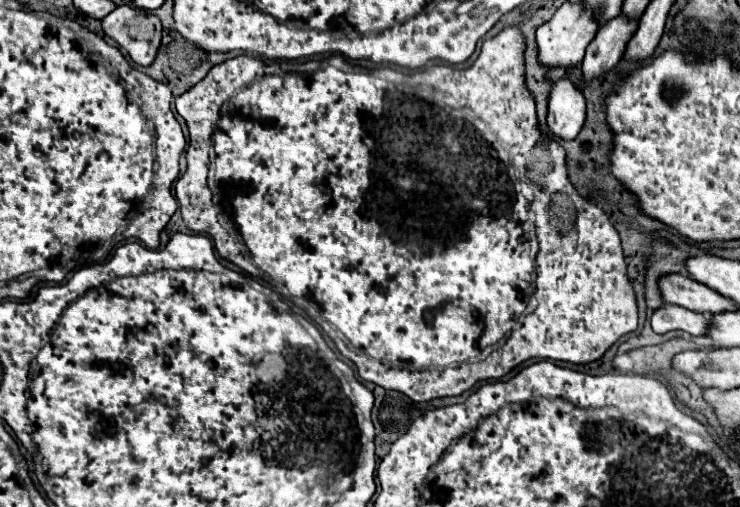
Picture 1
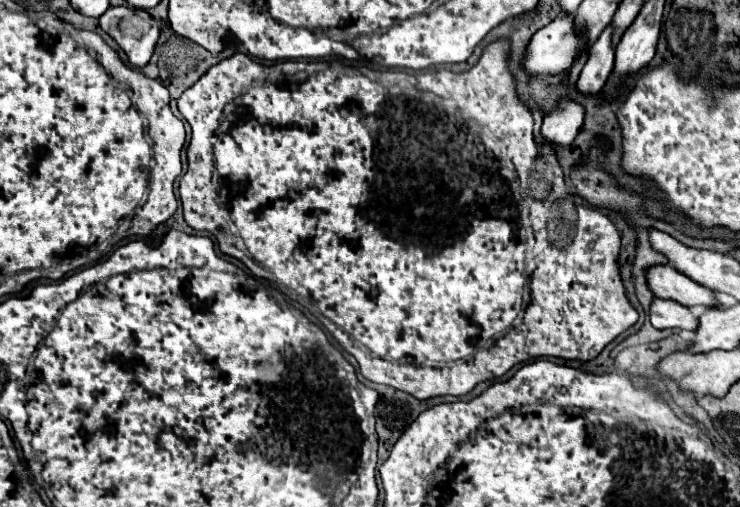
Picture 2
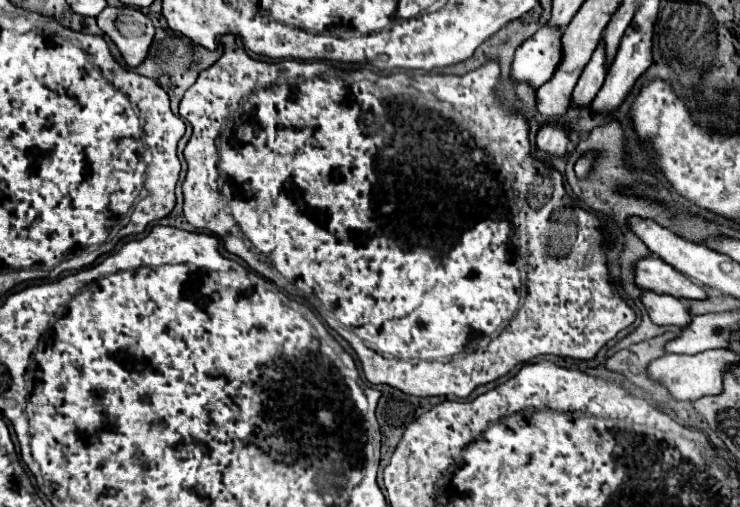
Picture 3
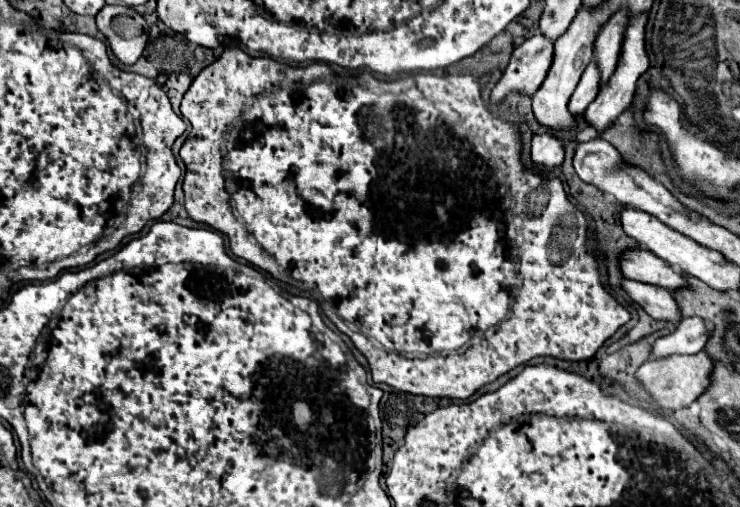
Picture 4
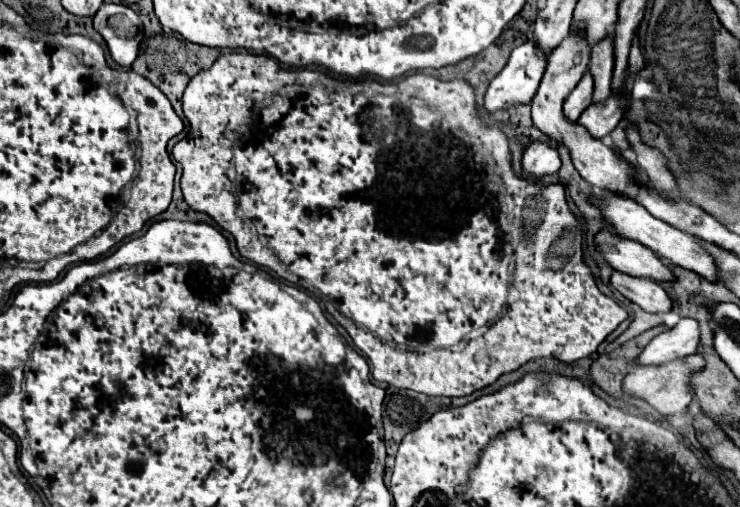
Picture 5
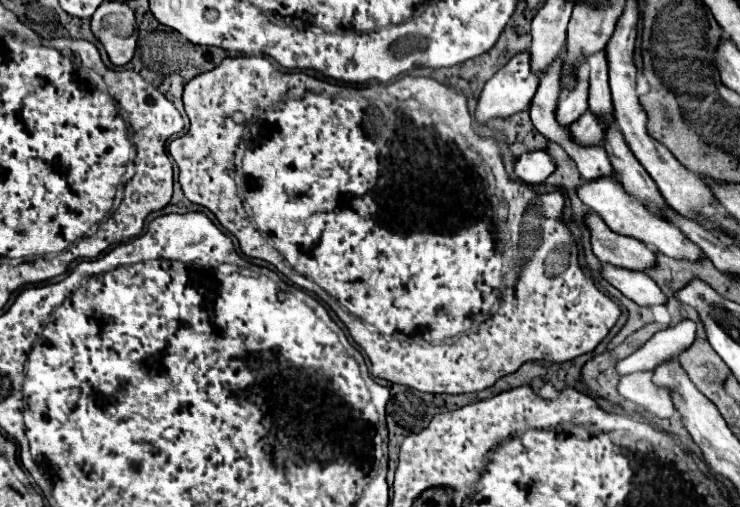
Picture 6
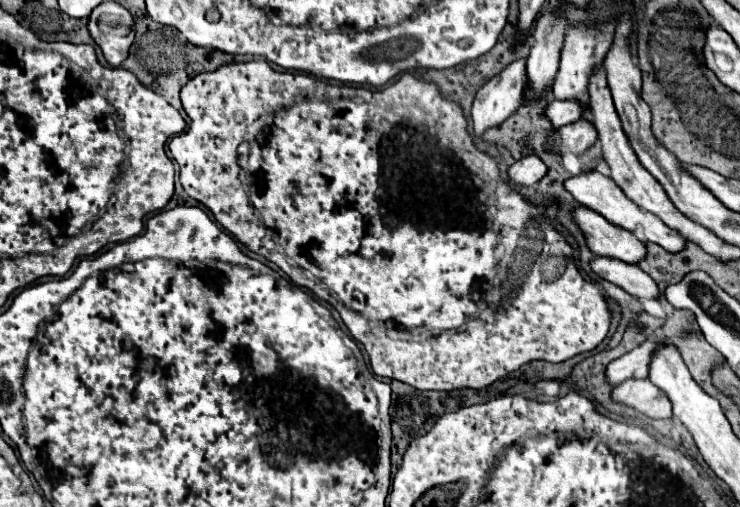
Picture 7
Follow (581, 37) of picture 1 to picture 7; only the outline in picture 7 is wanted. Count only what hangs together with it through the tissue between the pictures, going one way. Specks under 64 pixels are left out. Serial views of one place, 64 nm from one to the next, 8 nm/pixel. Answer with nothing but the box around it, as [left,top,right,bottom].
[472,60,526,136]

